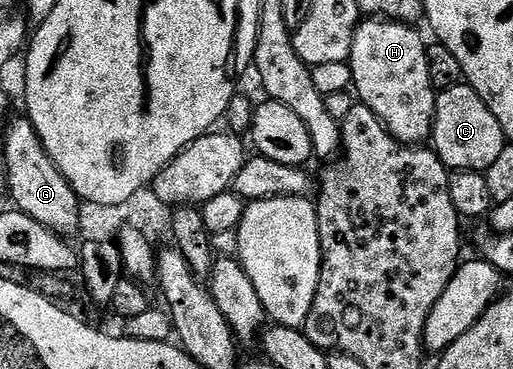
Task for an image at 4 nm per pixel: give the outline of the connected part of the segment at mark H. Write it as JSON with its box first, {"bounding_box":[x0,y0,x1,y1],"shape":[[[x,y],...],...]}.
{"bounding_box":[349,20,437,144],"shape":[[[403,20],[360,21],[349,59],[351,81],[358,101],[381,119],[398,142],[423,144],[435,126],[437,91],[429,76],[428,43],[407,25],[411,24]]]}

